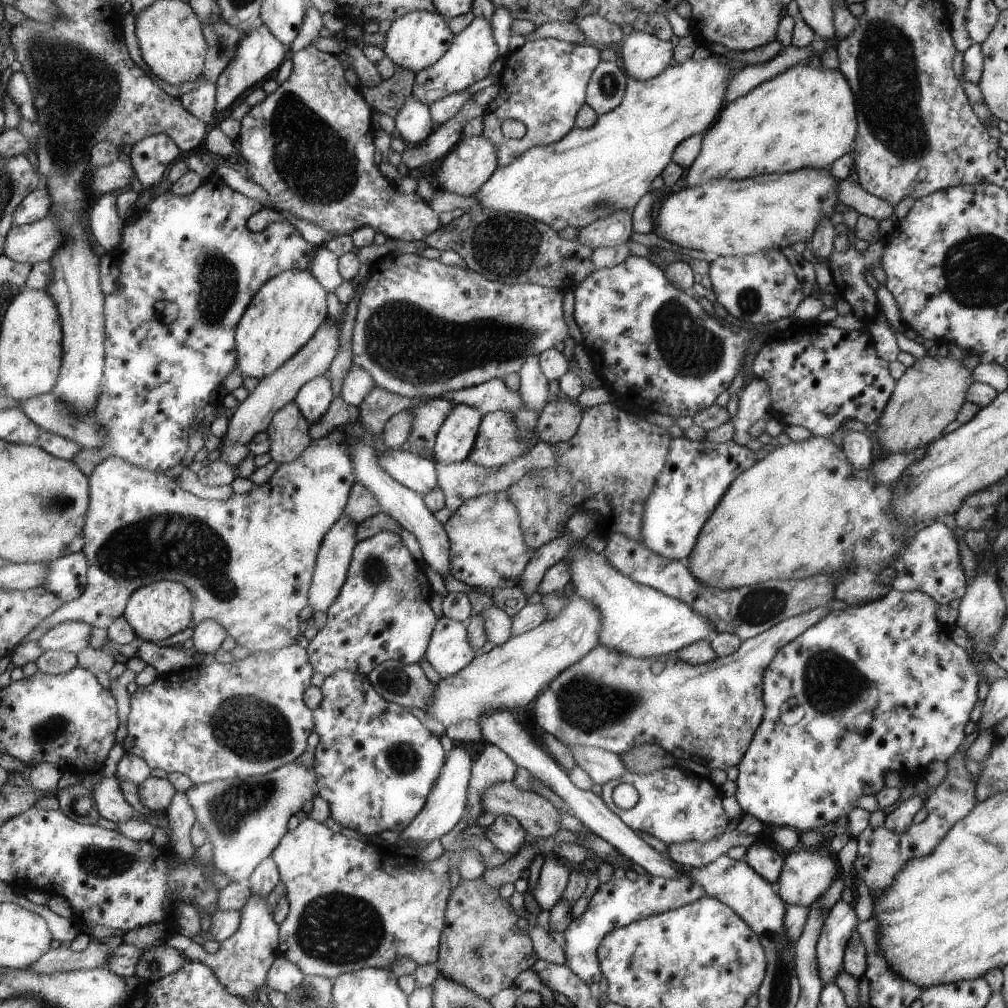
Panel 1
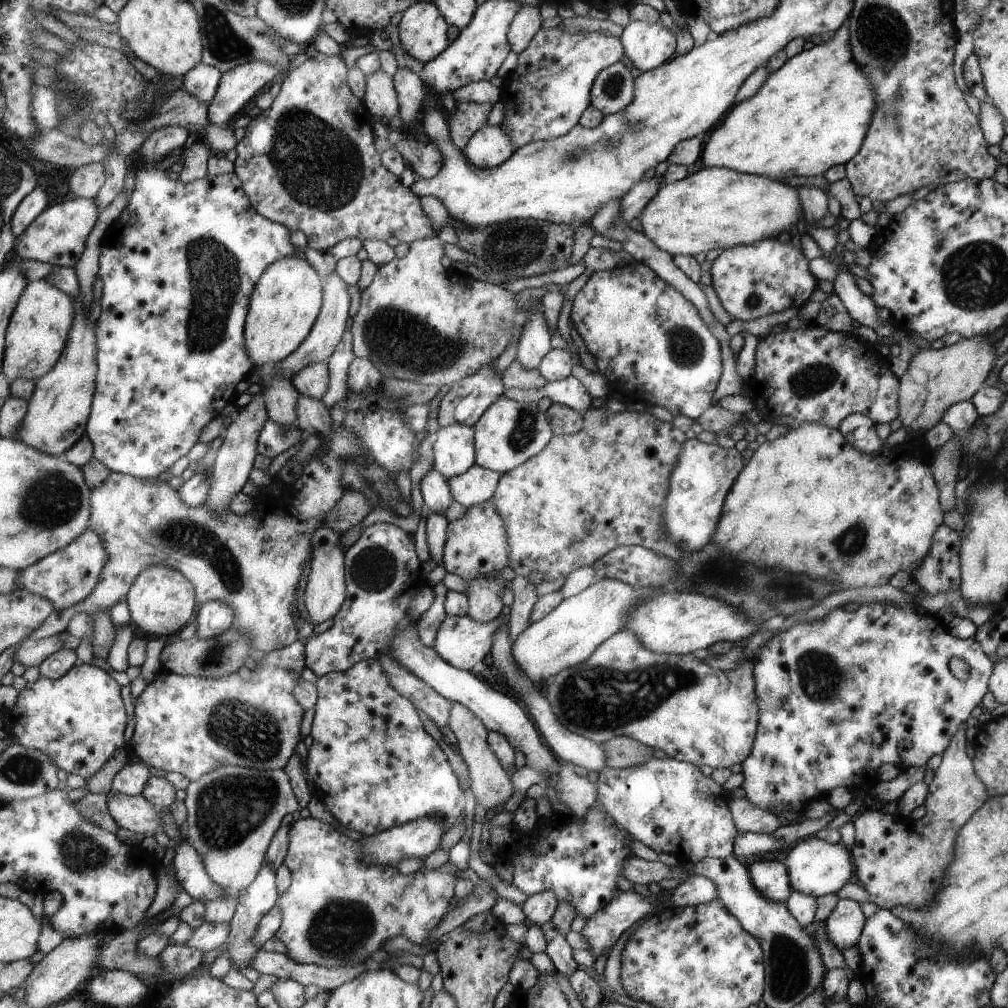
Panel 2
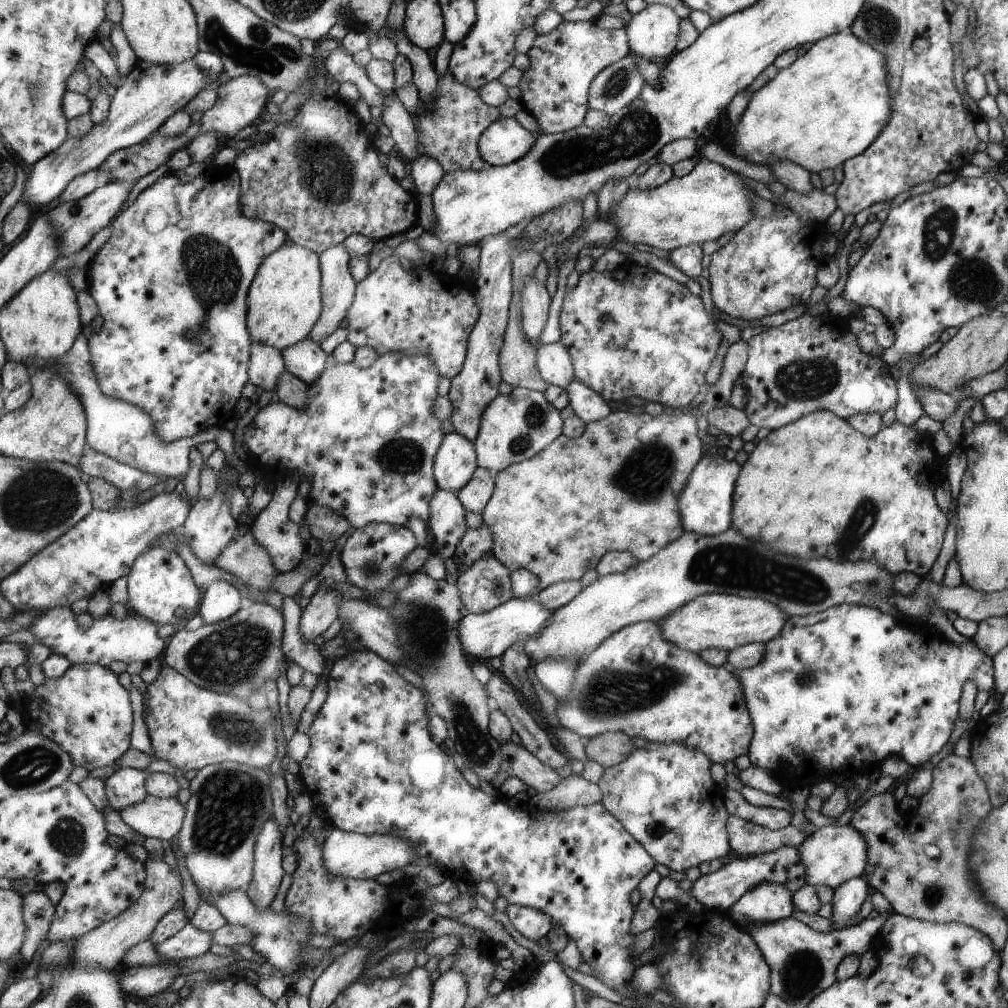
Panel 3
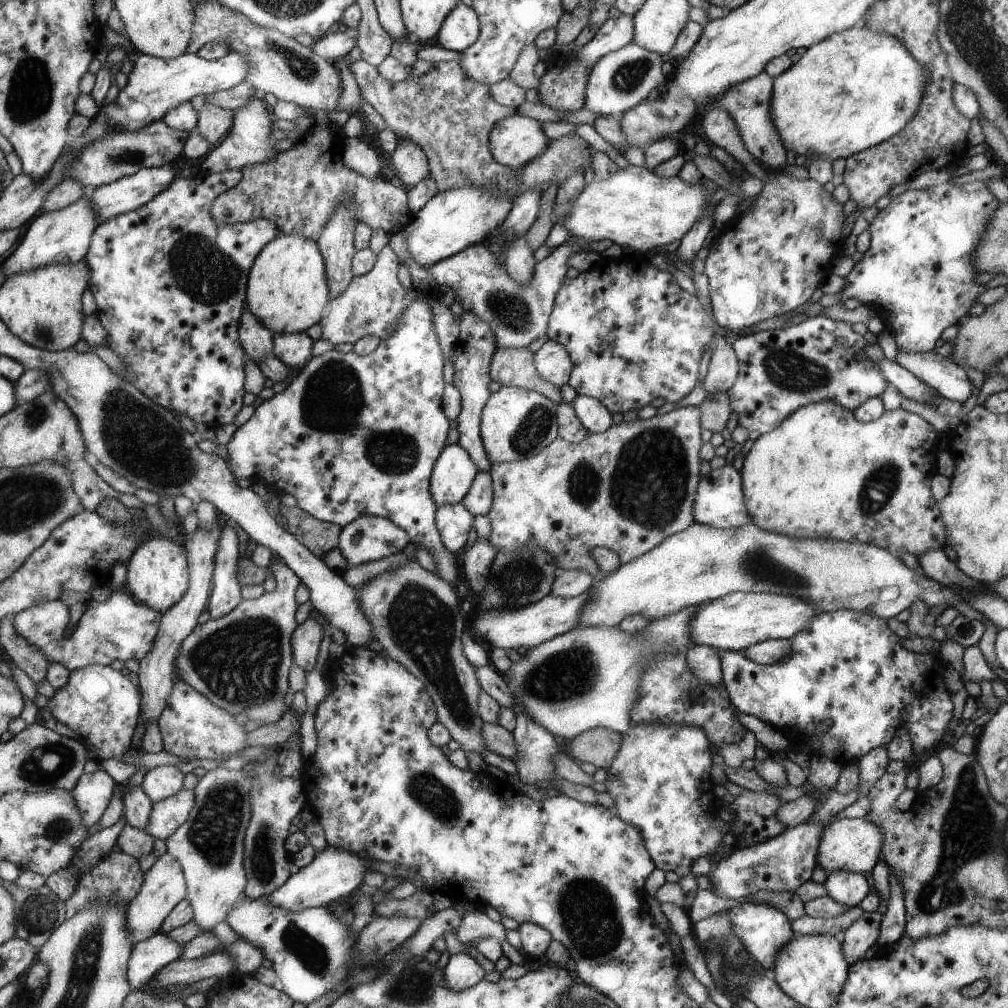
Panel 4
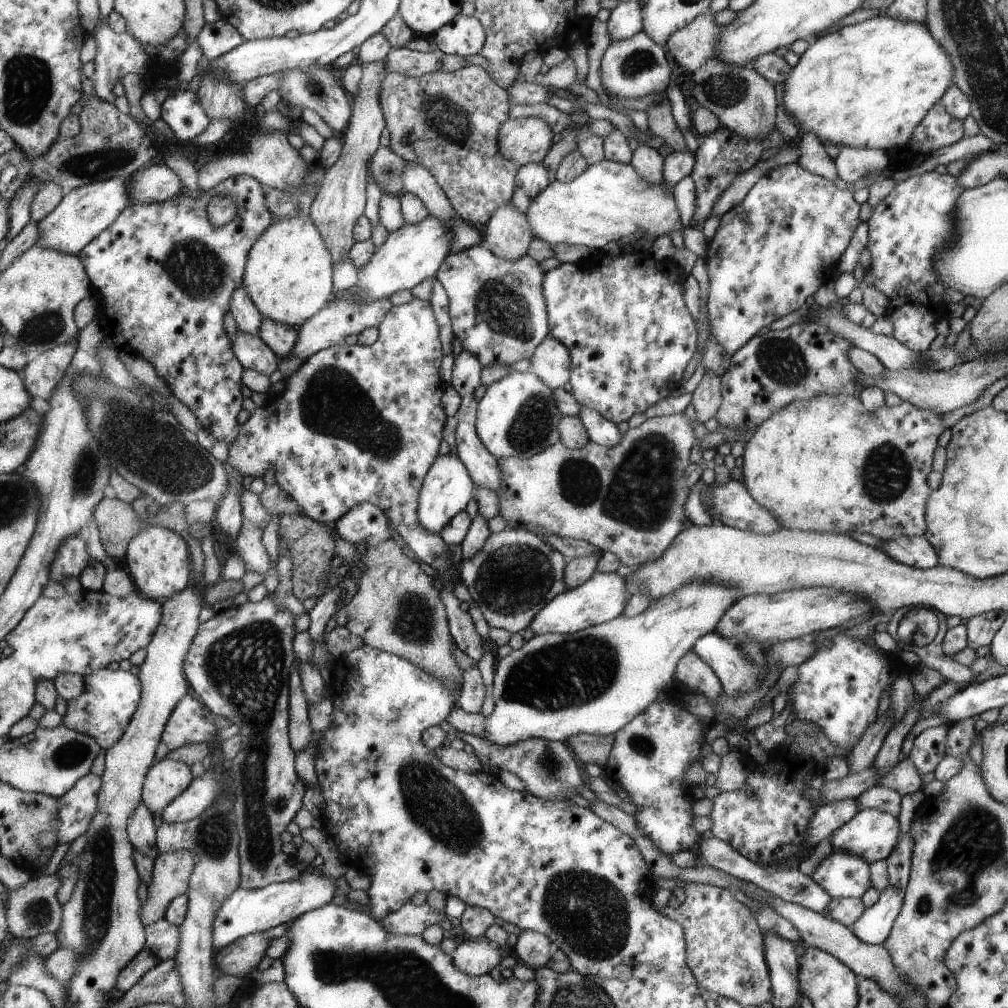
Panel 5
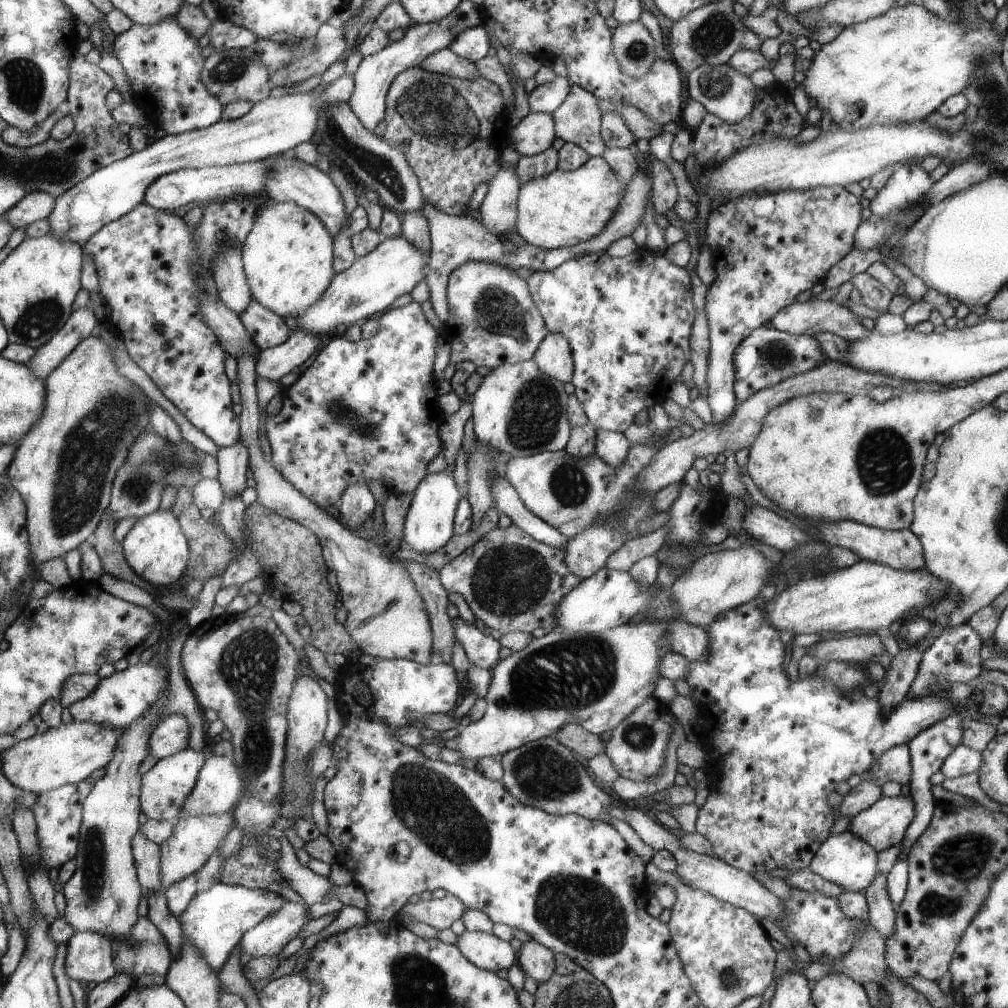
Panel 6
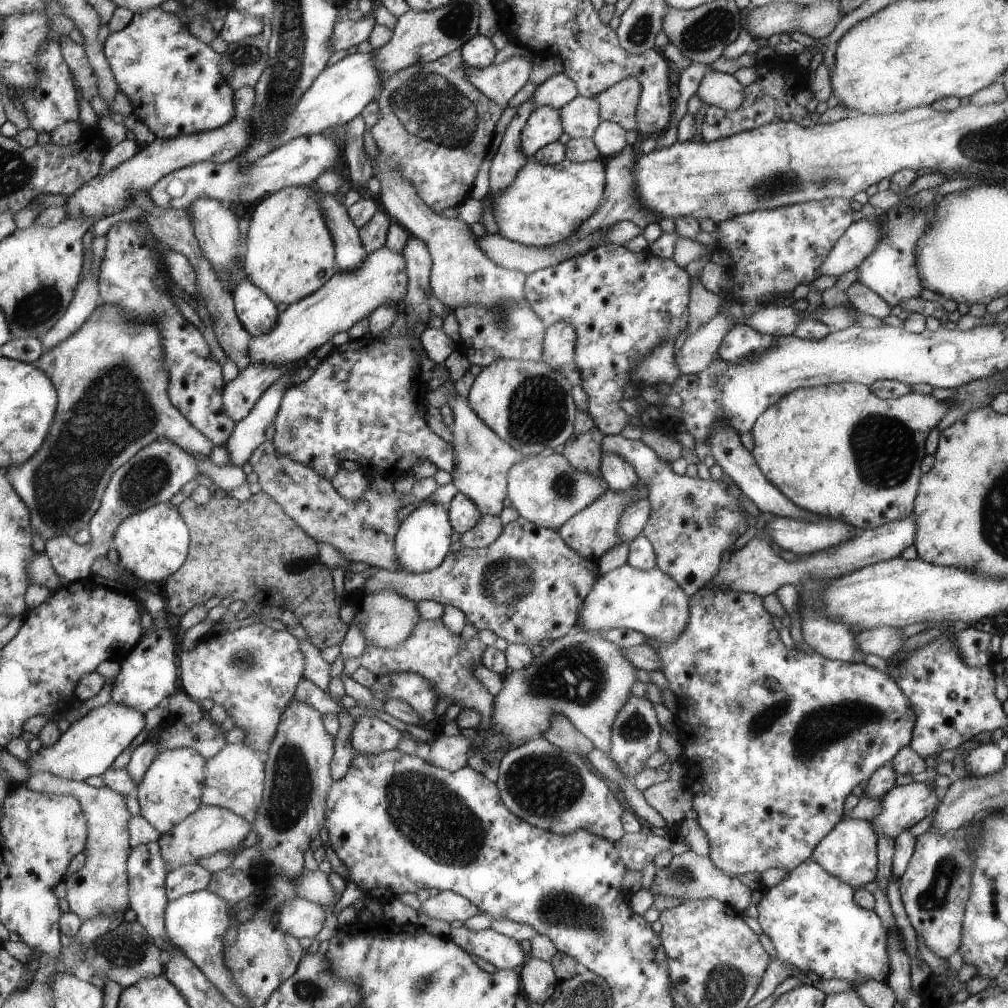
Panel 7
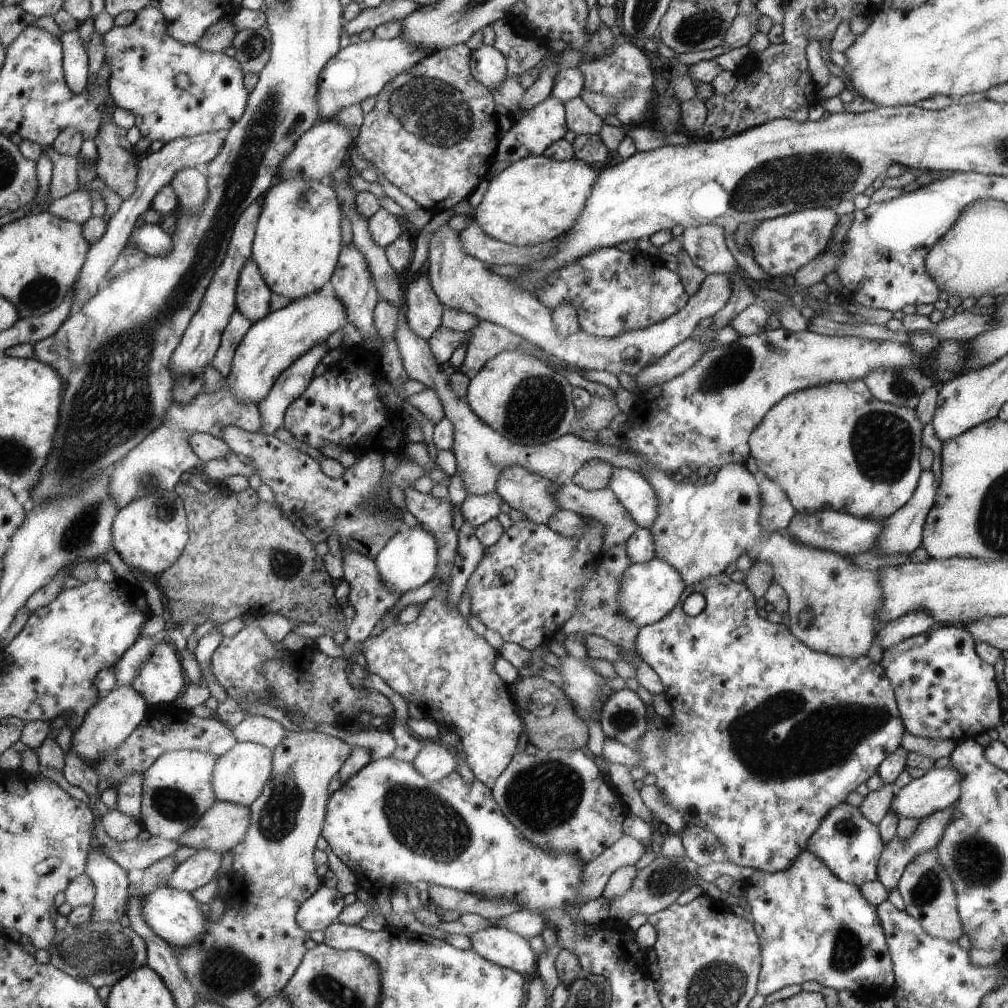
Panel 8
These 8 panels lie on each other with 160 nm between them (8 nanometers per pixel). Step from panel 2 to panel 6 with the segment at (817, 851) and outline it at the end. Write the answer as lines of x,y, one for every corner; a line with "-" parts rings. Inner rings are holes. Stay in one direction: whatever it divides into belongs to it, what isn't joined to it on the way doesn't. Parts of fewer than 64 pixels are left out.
911,796
881,797
849,820
848,832
861,836
876,852
900,844
909,824
916,818

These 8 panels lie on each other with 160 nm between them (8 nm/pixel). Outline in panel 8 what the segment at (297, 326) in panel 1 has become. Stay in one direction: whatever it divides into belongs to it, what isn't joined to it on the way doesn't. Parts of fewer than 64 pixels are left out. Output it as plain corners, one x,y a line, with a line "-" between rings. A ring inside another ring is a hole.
300,177
281,179
279,184
268,191
256,230
252,256
261,266
261,272
264,273
273,293
278,293
293,302
320,291
327,282
332,281
341,252
344,251
341,213
343,214
339,196
326,180

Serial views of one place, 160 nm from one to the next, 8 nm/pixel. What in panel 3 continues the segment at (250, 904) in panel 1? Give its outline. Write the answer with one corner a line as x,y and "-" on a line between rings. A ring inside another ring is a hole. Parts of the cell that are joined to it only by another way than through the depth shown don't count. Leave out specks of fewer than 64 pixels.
274,818
269,819
263,827
256,844
256,867
254,877
247,891
251,900
262,911
269,909
285,876
284,856
279,823

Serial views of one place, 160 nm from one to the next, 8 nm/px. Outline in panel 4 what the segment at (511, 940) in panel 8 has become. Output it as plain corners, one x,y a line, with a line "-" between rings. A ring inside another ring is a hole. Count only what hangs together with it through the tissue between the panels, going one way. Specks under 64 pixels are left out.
457,953
450,956
445,967
445,984
447,988
461,992
480,984
487,974
475,958

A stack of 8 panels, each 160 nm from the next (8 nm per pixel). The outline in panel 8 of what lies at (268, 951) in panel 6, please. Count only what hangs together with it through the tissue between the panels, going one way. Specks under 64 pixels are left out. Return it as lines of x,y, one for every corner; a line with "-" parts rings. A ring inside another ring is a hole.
322,886
320,890
305,902
297,914
297,921
304,930
317,932
325,931
331,924
338,921
341,912
345,910
341,890

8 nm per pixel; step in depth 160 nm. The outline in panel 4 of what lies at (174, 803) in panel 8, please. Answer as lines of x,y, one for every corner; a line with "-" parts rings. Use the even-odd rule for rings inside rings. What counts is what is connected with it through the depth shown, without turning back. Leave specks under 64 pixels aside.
157,766
145,776
141,786
154,803
169,799
184,789
185,774
177,766

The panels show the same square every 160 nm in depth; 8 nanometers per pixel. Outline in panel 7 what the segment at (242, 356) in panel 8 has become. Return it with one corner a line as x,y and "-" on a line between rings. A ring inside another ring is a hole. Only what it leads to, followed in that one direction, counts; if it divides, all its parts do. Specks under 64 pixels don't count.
385,246
369,254
361,268
353,272
337,272
325,287
283,310
271,332
255,336
249,342
251,362
273,366
301,362
331,341
335,334
351,330
363,318
369,319
383,304
403,306
409,283
407,271
405,256

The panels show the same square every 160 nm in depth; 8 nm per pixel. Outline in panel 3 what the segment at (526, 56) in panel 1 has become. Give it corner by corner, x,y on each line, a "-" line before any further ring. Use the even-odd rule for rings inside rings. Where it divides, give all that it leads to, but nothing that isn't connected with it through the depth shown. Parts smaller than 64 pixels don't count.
561,21
547,34
537,35
533,39
531,48
526,52
529,67
521,75
519,102
523,110
534,118
538,132
540,134
560,133
580,125
589,109
586,106
588,86
593,77
600,70
623,58
629,52
625,28
600,28
593,24
593,21

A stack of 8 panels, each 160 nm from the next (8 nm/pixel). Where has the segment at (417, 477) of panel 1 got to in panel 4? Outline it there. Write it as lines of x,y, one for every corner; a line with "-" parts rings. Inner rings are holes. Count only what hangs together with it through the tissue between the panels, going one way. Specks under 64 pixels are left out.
461,504
441,506
437,512
437,527
440,529
443,544
452,552
465,550
463,546
471,538
475,516

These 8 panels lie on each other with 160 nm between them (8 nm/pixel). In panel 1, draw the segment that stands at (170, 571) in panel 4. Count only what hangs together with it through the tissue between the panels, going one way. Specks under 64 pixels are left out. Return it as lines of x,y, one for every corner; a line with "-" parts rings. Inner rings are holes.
159,580
139,588
128,601
125,618
140,639
154,643
170,643
194,624
196,598
191,590
178,581

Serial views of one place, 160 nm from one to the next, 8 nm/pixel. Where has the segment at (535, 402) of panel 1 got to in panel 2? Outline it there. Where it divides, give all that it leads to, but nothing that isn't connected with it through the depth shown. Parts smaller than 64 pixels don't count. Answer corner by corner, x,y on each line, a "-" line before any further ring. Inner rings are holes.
534,308
529,312
528,322
524,324
518,347
521,366
526,369
537,369
542,356
550,349
549,332
543,312
537,313

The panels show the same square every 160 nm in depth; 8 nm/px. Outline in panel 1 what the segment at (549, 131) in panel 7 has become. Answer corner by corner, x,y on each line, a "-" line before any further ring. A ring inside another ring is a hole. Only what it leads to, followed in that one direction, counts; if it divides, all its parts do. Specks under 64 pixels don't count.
463,134
459,143
451,150
450,154
447,154
447,158
440,166
440,173
438,174
440,189
471,197
473,192
479,190
497,171
499,160
499,148
493,142
493,138
489,140
489,136
468,137

